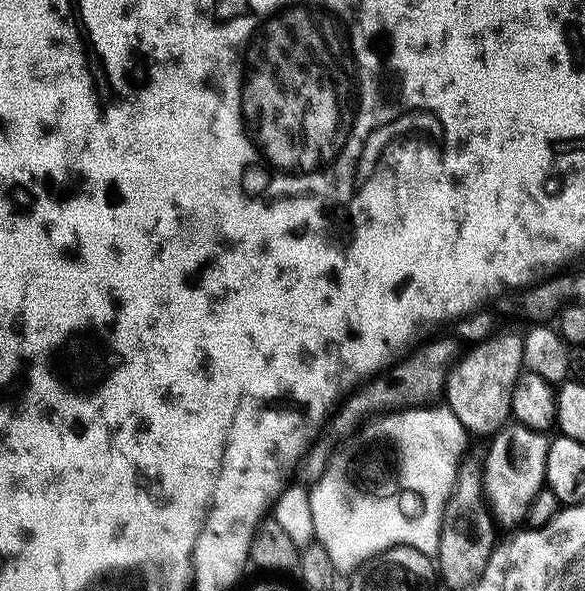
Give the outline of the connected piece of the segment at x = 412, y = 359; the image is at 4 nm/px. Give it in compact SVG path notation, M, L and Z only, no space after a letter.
M452 337L450 338L437 338L434 342L427 343L426 346L419 347L420 345L418 345L416 349L409 352L414 352L414 354L406 353L400 360L394 361L384 372L378 373L364 384L358 385L340 403L339 409L336 411L336 414L338 413L337 422L341 425L342 432L349 434L354 429L354 433L366 421L367 416L376 415L373 414L376 410L394 412L402 408L421 408L440 399L445 388L445 381L449 378L449 372L459 357L458 343Z

